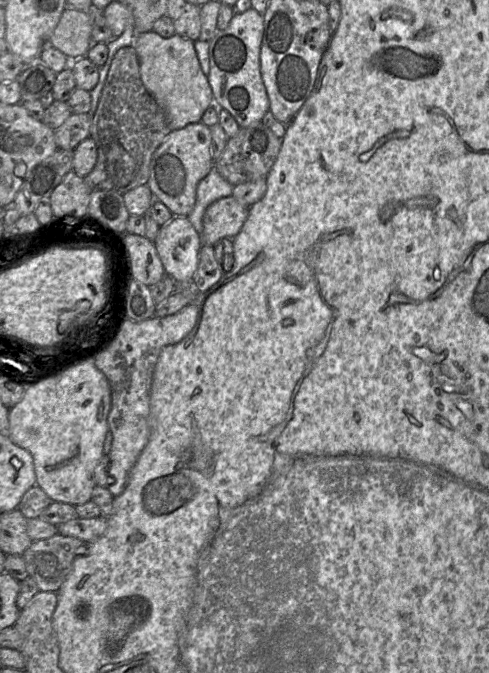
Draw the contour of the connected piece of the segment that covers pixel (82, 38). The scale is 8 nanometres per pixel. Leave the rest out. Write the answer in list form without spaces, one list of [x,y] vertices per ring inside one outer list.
[[[67,7],[48,38],[48,44],[60,50],[70,60],[86,56],[92,43],[94,9],[77,10]]]

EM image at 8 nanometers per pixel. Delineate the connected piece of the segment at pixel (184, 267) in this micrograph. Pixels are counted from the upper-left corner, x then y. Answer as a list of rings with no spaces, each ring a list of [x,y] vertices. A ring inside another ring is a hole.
[[[174,216],[161,226],[154,244],[167,275],[176,283],[193,280],[202,242],[188,216]]]

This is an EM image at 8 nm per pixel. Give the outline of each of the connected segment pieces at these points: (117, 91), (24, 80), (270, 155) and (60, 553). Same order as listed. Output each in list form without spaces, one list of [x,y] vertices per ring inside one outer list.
[[[120,48],[110,65],[95,113],[92,114],[90,137],[97,146],[98,159],[92,171],[84,177],[91,191],[115,191],[124,195],[131,189],[148,183],[150,163],[155,150],[171,132],[164,111],[145,88],[140,75],[140,64],[135,48]]]
[[[40,60],[26,65],[25,70],[15,79],[20,85],[21,102],[39,100],[52,90],[57,76]]]
[[[261,121],[248,127],[240,127],[238,133],[228,139],[221,156],[215,160],[214,167],[233,186],[266,178],[276,161],[281,145],[282,140]]]
[[[56,534],[50,538],[33,541],[21,555],[25,561],[29,577],[36,582],[40,591],[57,592],[71,572],[75,558],[83,554],[88,543],[69,536]]]

